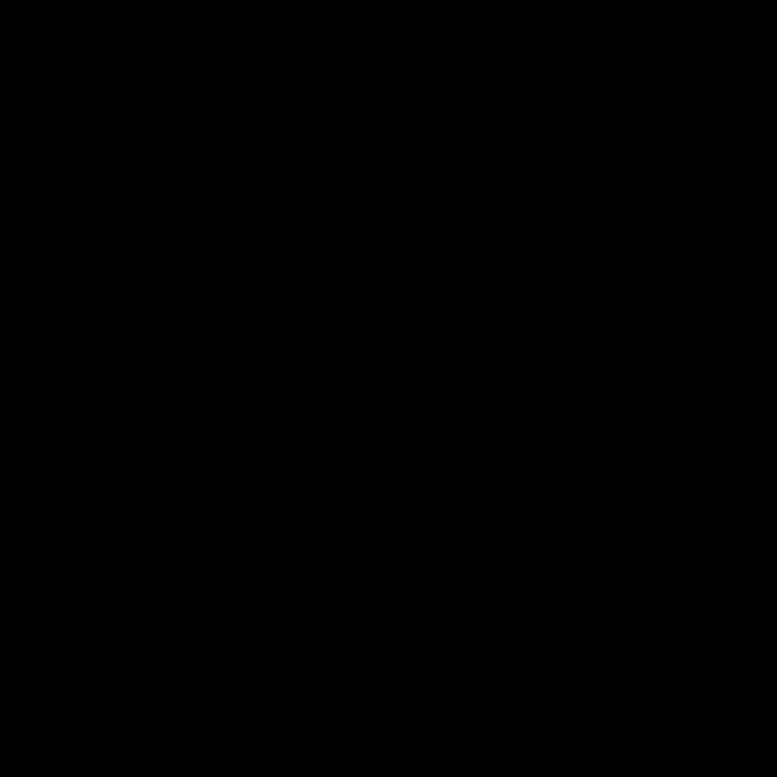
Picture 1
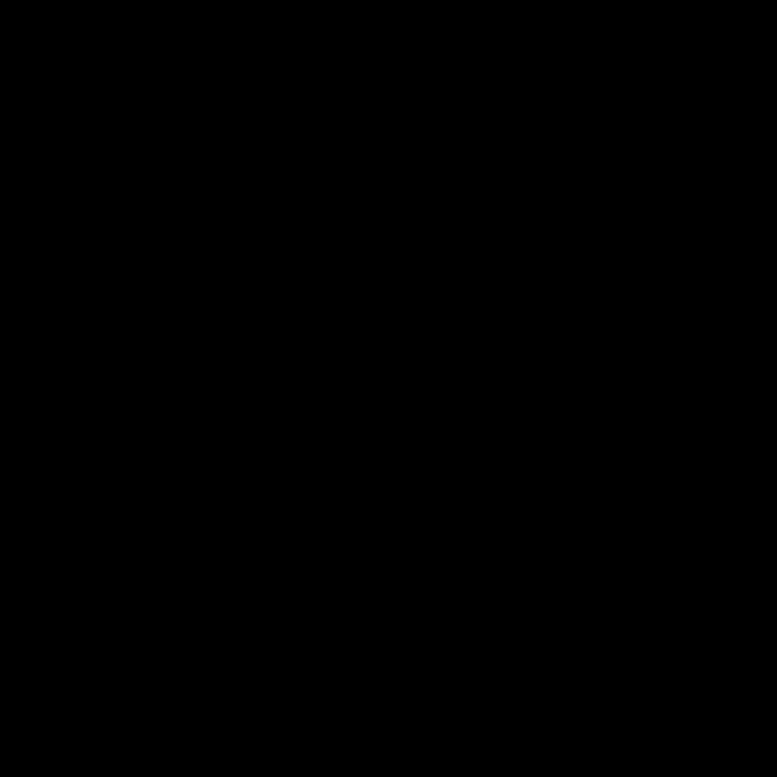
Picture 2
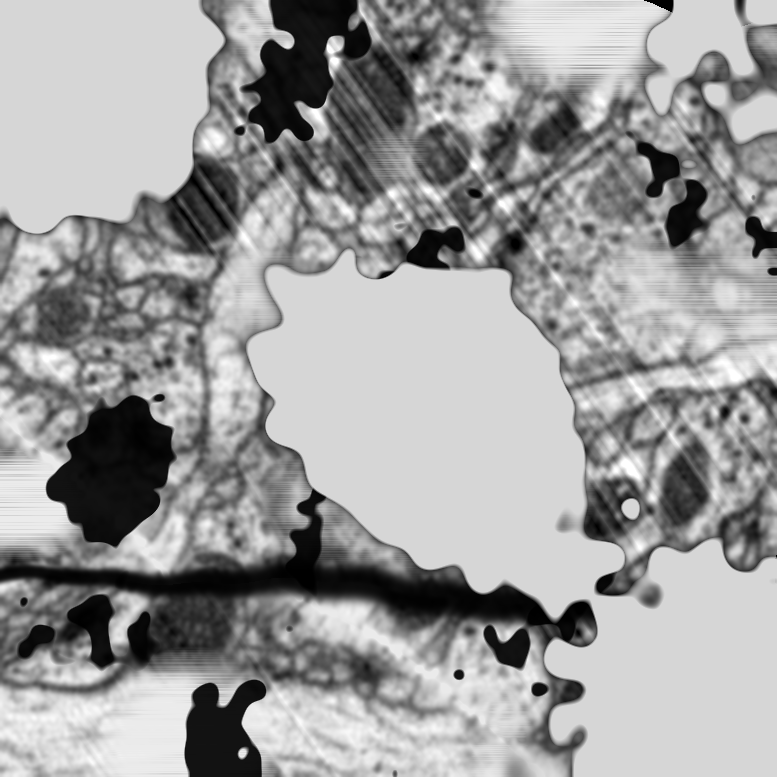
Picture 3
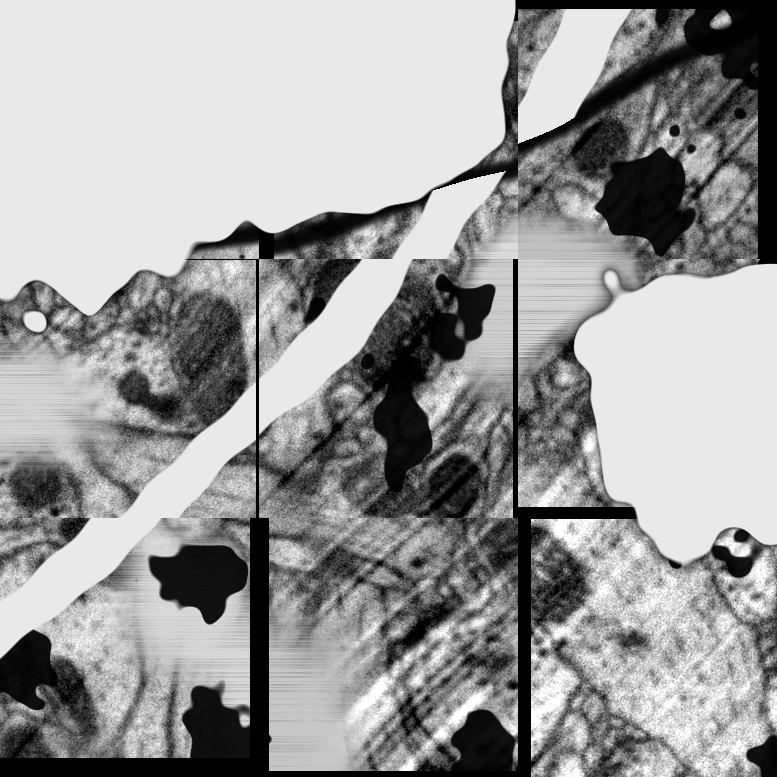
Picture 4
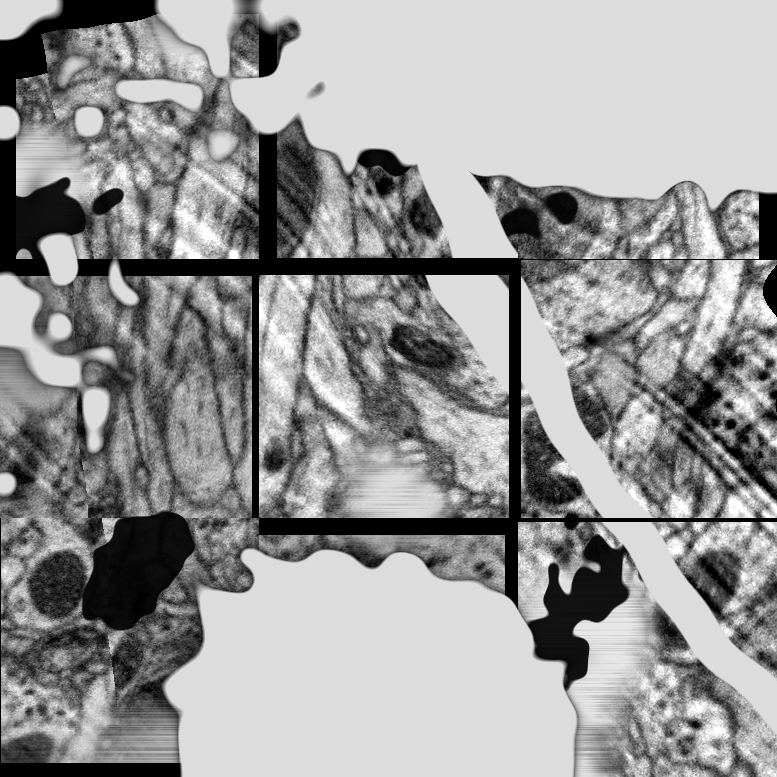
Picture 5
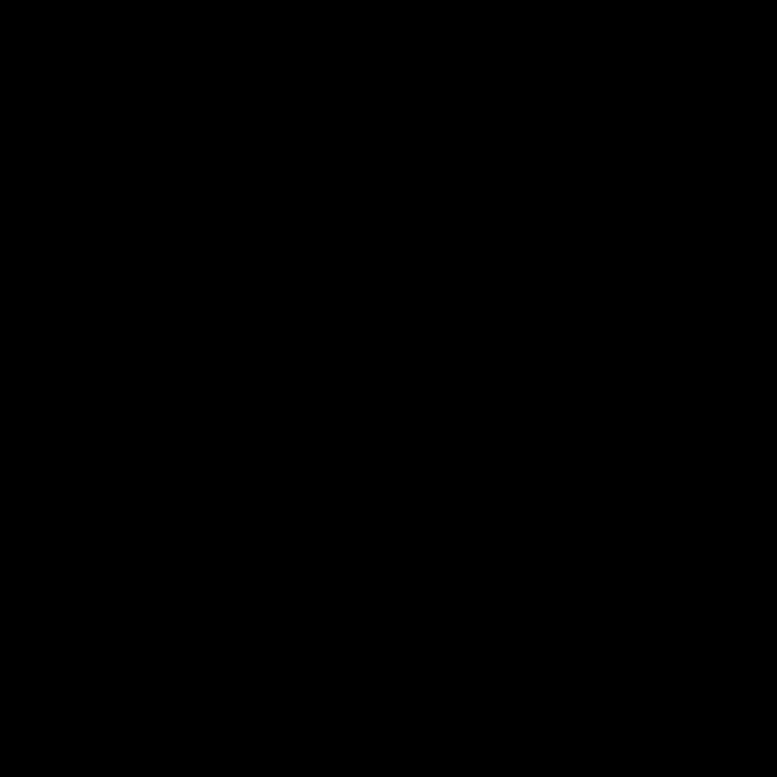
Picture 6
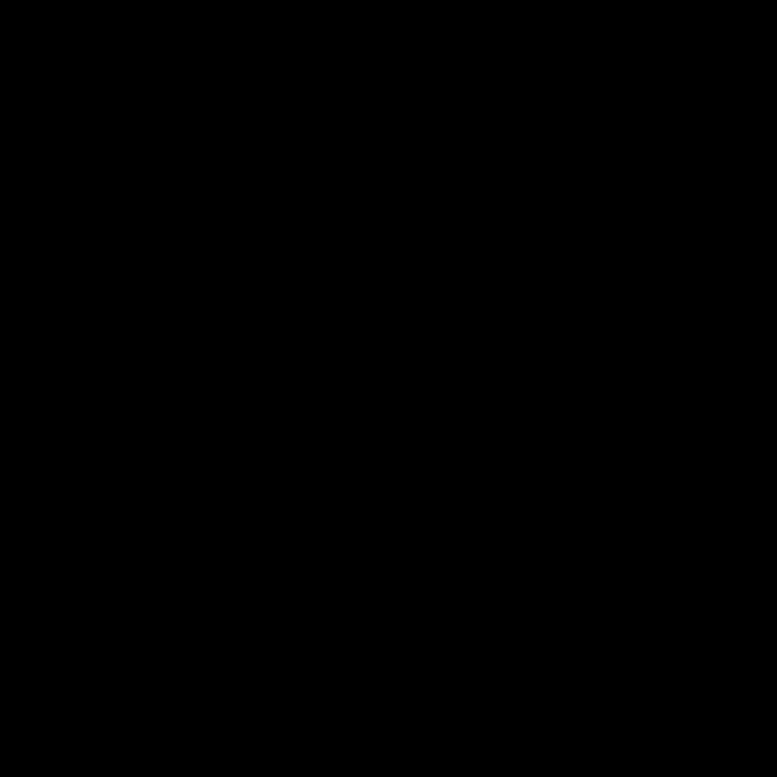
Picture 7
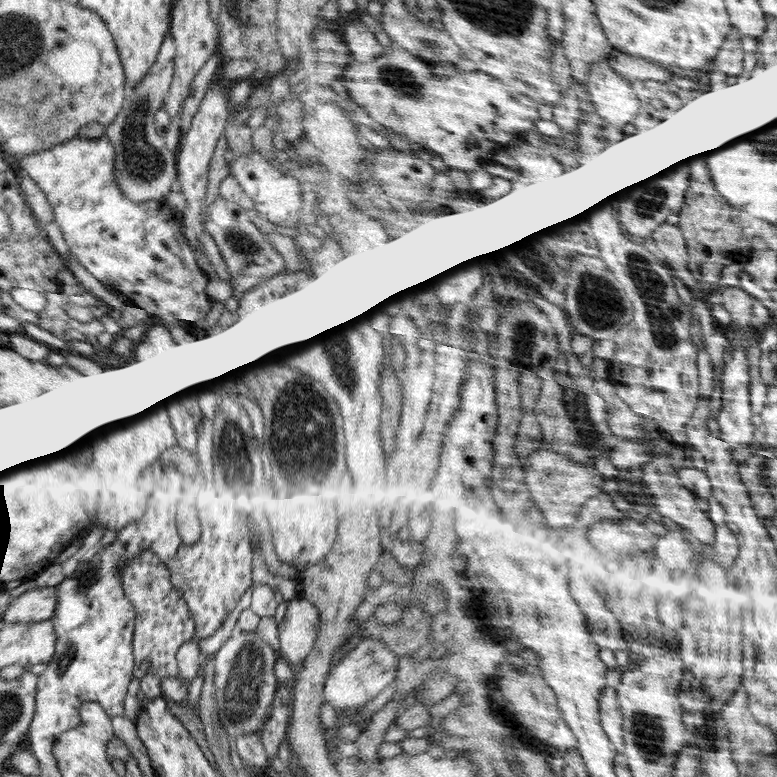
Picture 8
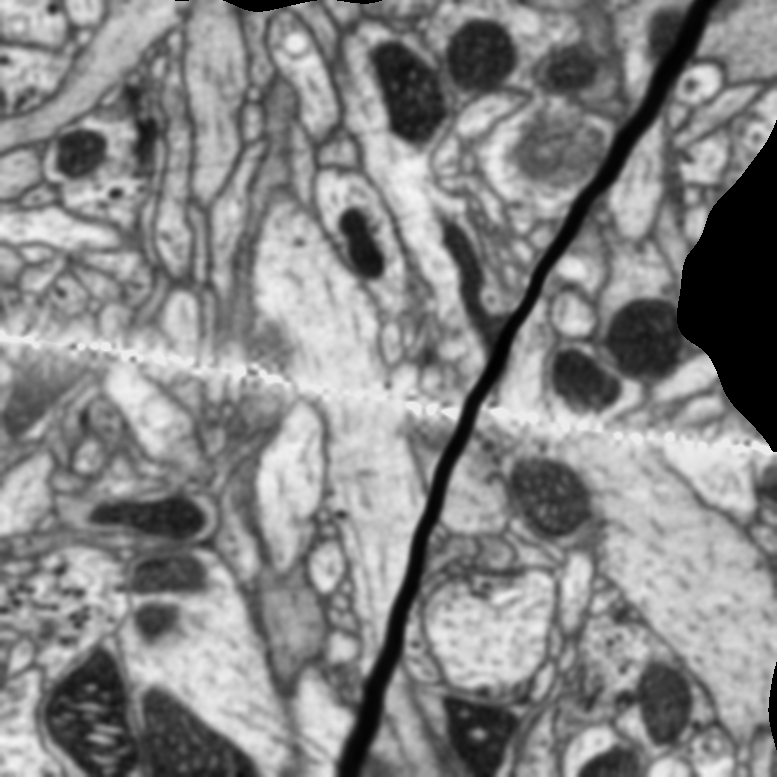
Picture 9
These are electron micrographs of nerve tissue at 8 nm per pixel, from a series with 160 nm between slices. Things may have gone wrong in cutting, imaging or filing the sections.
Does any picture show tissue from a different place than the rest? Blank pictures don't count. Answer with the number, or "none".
8

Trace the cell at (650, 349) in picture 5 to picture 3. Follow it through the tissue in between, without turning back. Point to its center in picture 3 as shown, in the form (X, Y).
(649, 423)

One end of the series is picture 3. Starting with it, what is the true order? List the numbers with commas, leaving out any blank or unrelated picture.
3, 5, 9, 4

